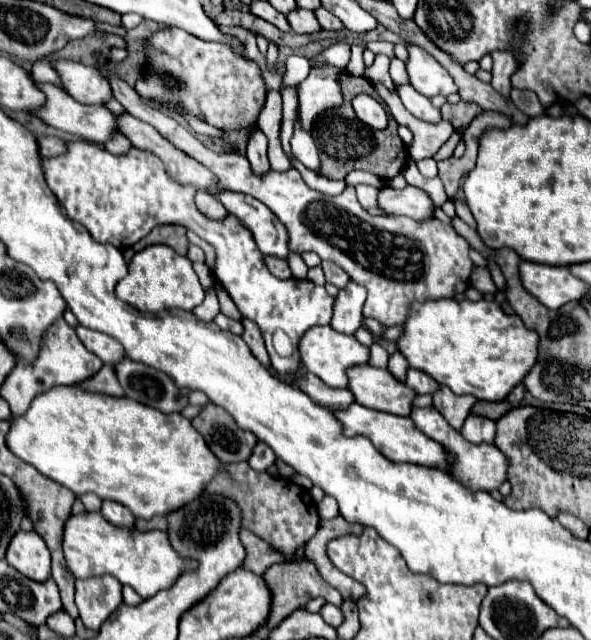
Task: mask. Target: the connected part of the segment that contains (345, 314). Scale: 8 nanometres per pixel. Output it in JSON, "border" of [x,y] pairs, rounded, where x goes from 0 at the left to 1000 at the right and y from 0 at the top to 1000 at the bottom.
{"border":[[[589,439],[582,452],[569,461],[565,492],[558,508],[585,523],[599,523],[599,517],[613,508],[613,477],[619,470],[619,452],[599,439]]]}

